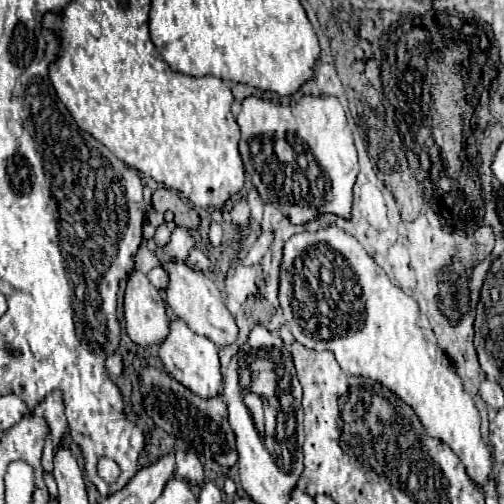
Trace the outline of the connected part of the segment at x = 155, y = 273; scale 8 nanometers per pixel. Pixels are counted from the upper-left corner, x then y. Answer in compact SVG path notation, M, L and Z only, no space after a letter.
M157 266L153 268L149 274L147 274L149 282L157 288L157 290L167 290L167 272L163 266Z

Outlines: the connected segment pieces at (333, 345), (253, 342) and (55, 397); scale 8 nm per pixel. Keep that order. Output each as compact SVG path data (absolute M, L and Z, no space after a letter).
M337 226L291 236L283 248L279 302L287 326L291 328L297 342L313 350L331 350L343 372L375 380L397 394L405 404L413 408L427 436L443 440L459 456L467 476L477 488L483 488L493 478L493 454L481 438L481 416L471 396L465 392L463 382L455 374L451 360L439 348L433 332L415 326L419 320L417 302L389 282L387 274L373 262L373 258L355 238Z
M257 326L257 328L253 328L253 332L249 334L244 348L239 352L239 357L243 357L246 354L246 348L260 350L268 346L283 346L283 342L281 342L281 338L279 338L277 334L271 334L271 332L267 332L263 326Z
M53 392L51 396L47 396L37 406L37 414L43 416L47 420L47 424L49 424L49 428L51 428L55 452L61 450L65 446L65 440L67 440L67 420L65 420L65 414L63 414L61 392Z

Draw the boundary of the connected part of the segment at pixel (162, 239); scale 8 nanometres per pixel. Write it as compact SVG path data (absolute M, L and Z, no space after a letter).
M163 222L155 232L154 240L156 244L160 247L163 247L169 240L171 232L176 227L174 222Z

